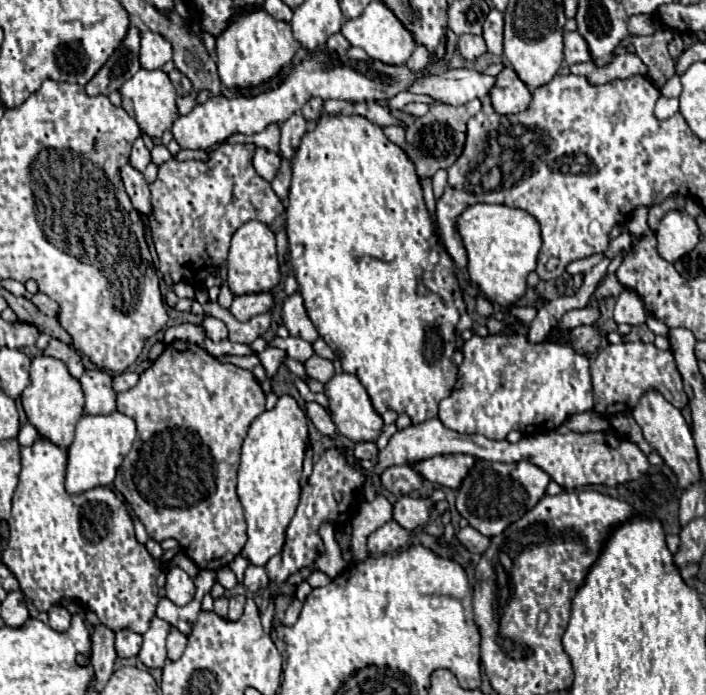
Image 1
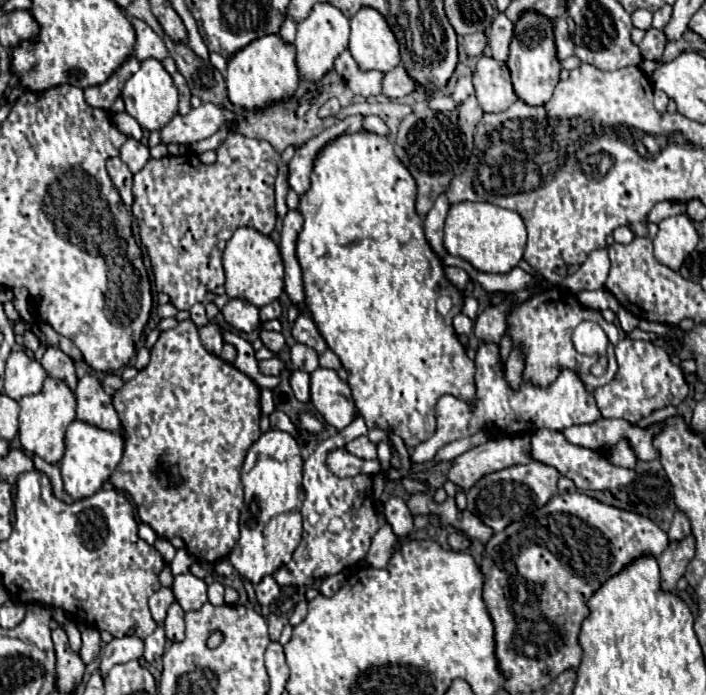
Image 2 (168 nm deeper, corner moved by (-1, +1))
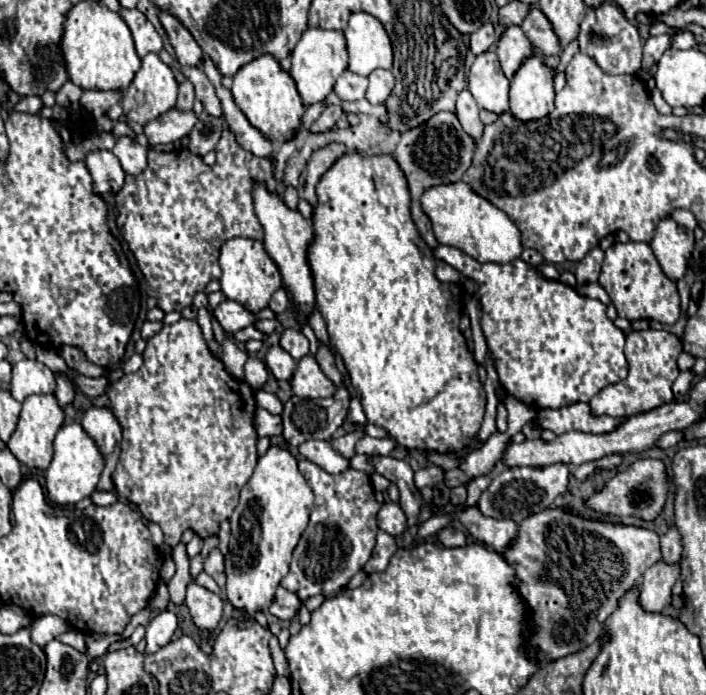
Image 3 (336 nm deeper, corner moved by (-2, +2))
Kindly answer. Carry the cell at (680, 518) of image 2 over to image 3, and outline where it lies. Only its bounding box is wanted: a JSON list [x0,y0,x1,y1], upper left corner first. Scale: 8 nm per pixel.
[660,528,682,564]

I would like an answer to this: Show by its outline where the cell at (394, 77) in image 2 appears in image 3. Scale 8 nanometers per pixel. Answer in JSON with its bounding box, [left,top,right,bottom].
[366,70,394,104]

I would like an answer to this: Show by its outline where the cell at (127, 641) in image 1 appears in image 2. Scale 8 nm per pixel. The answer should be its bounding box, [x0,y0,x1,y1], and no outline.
[99,637,143,679]

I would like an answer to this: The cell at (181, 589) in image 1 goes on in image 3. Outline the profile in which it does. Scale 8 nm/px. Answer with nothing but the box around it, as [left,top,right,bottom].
[186,580,224,632]

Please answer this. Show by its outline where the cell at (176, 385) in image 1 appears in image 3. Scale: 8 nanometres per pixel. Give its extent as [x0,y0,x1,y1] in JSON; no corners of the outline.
[110,318,258,546]

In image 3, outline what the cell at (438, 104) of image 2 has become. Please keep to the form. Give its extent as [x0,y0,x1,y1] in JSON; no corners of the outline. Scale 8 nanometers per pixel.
[456,90,484,142]

